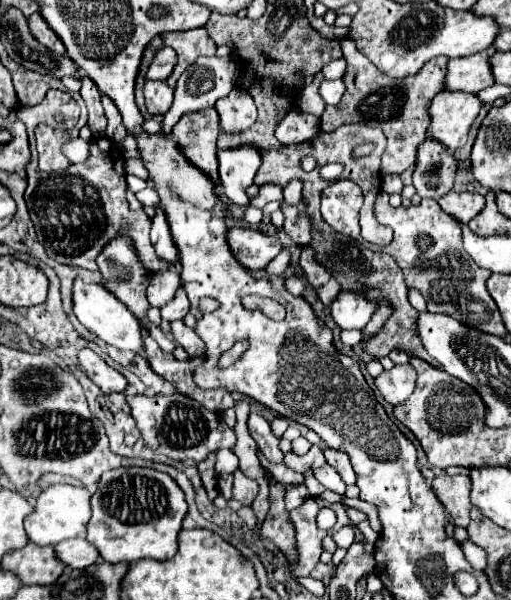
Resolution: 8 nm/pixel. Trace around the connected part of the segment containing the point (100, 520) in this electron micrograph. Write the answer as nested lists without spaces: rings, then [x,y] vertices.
[[[119,467],[105,471],[97,483],[97,491],[91,495],[93,517],[87,525],[87,541],[99,551],[107,563],[133,563],[139,559],[165,561],[177,553],[177,535],[181,521],[187,515],[185,495],[179,485],[165,473],[145,467]]]

